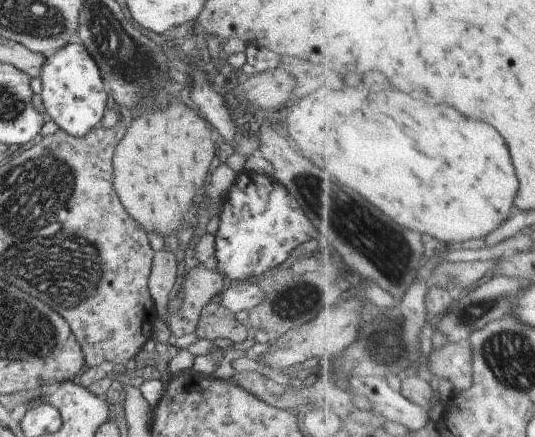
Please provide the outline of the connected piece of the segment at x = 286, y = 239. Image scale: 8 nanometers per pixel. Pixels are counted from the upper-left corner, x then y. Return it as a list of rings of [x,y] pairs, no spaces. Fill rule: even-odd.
[[[240,171],[225,195],[213,237],[216,272],[234,283],[251,282],[267,271],[285,265],[283,261],[288,264],[289,253],[297,245],[305,250],[315,247],[313,237],[317,237],[317,228],[303,213],[297,197],[293,197],[285,186],[267,174]]]

